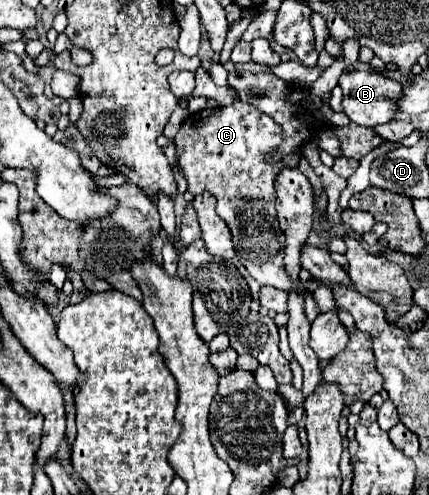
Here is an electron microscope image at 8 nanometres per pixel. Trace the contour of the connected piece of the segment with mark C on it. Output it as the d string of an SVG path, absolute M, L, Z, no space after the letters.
M236 101L226 107L202 109L202 111L190 115L188 121L184 121L180 125L180 131L174 137L174 145L176 145L176 159L178 159L180 171L184 173L184 179L188 181L188 191L192 195L208 191L218 199L216 211L230 227L232 239L234 239L234 249L236 249L242 265L248 269L248 273L260 285L272 285L272 287L290 291L298 283L286 273L286 265L284 265L284 245L286 245L284 239L286 237L276 219L274 179L282 167L296 167L300 153L286 155L280 161L270 159L270 153L278 151L282 139L284 139L282 127L270 115L256 111L256 107L252 103Z

